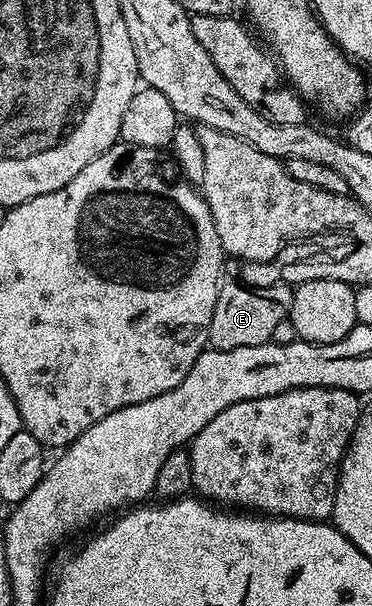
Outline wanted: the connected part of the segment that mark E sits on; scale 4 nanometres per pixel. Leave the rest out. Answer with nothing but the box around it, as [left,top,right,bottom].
[209,281,293,350]

